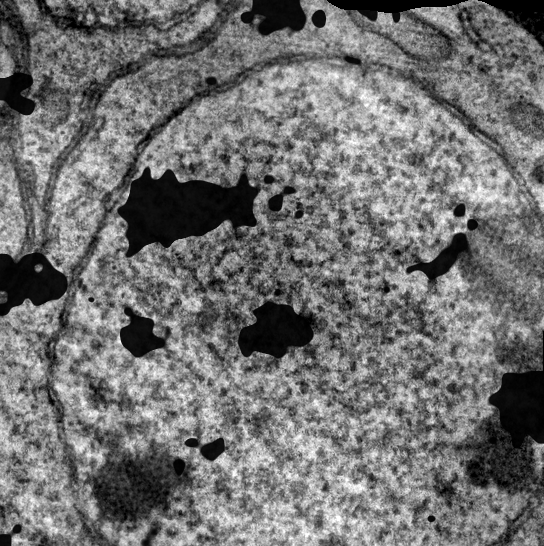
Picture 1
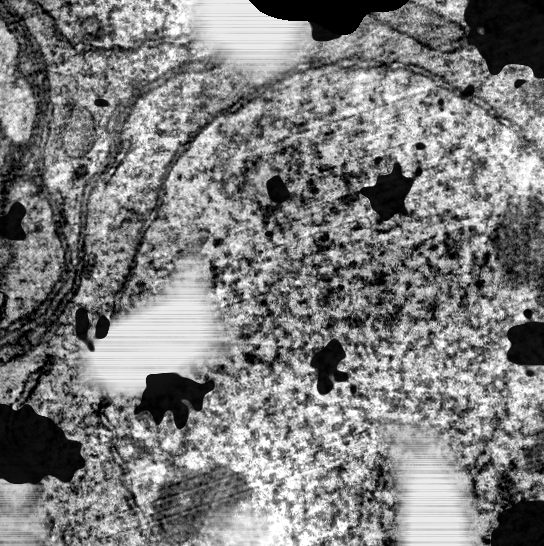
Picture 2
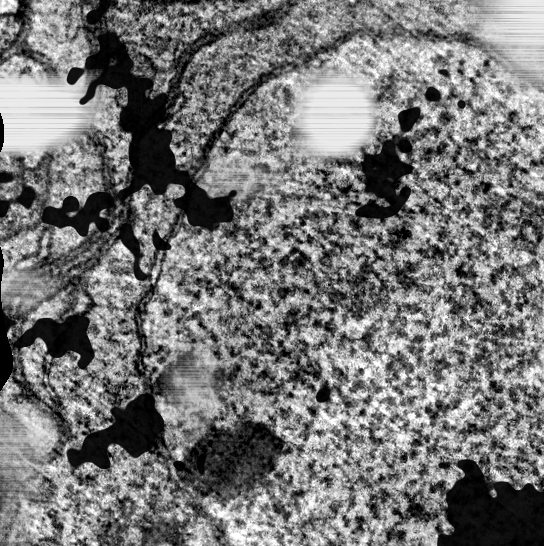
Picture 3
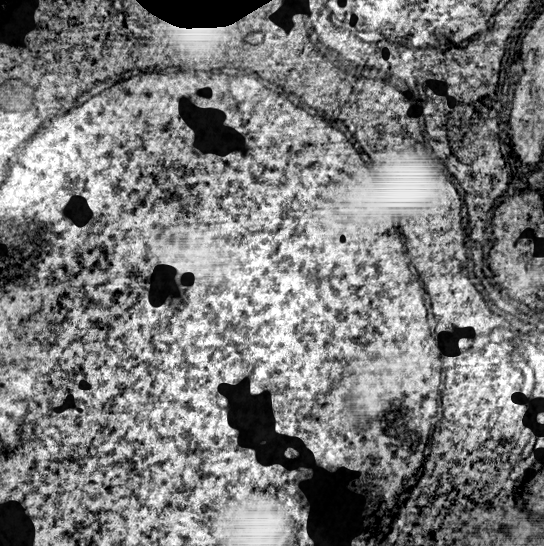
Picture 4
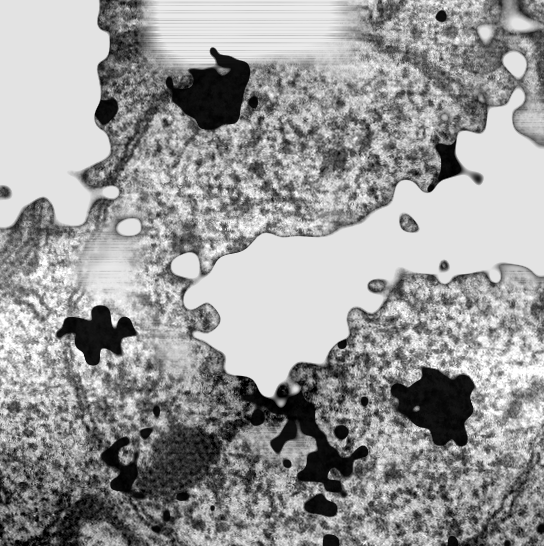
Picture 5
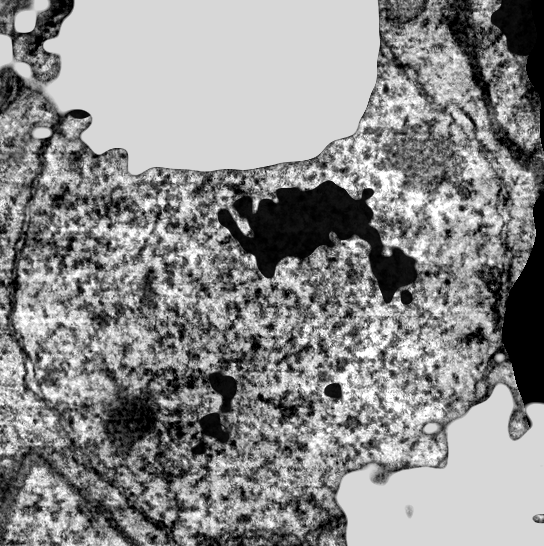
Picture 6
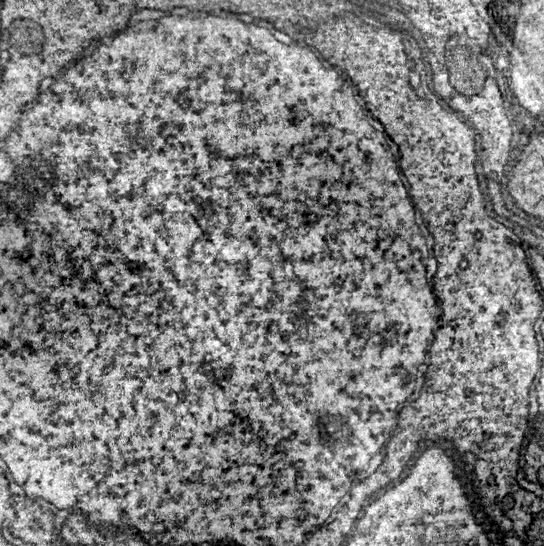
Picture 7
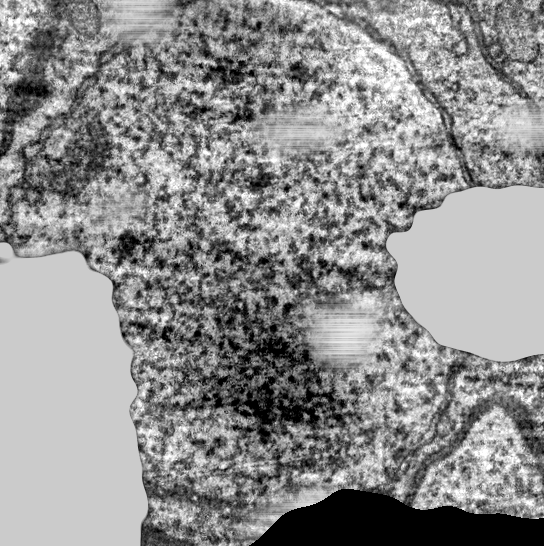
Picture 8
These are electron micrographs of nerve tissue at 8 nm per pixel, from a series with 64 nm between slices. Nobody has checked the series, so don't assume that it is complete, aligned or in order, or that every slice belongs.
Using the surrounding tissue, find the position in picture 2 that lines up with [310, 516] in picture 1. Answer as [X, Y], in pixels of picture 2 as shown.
[372, 518]

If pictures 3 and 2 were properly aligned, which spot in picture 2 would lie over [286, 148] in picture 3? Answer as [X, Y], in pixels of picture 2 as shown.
[235, 188]

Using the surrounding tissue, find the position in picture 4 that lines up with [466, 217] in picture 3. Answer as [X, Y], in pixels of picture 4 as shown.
[124, 248]

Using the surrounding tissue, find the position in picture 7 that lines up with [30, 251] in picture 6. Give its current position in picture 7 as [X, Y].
[416, 249]

